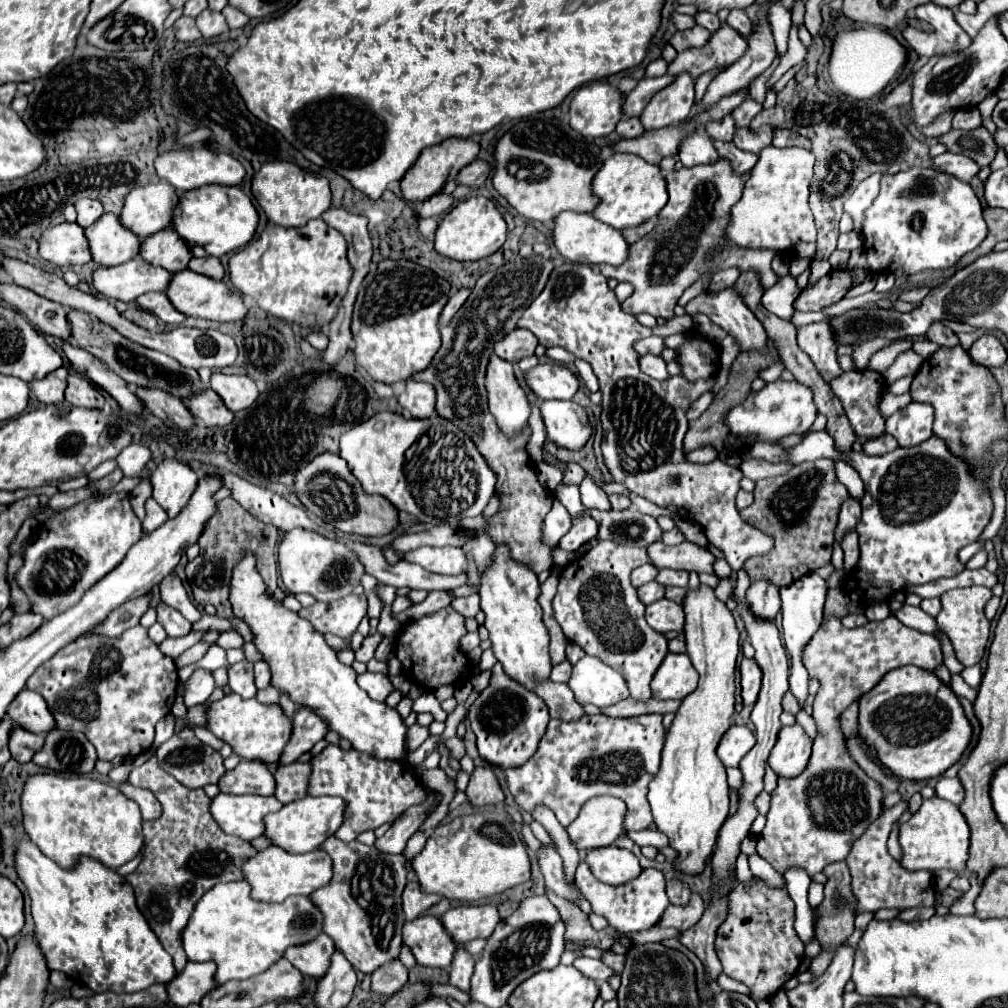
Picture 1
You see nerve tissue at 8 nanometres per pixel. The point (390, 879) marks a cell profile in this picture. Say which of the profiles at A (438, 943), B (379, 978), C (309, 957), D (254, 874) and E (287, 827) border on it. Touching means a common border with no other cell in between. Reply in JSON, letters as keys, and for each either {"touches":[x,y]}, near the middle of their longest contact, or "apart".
{"A":{"touches":[401,931]},"B":{"touches":[383,963]},"C":{"touches":[330,939]},"D":{"touches":[331,873]},"E":{"touches":[325,839]}}

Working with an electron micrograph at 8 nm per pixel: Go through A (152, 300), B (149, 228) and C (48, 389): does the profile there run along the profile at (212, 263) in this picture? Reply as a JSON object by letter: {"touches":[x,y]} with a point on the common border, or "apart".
{"A":"apart","B":"apart","C":"apart"}

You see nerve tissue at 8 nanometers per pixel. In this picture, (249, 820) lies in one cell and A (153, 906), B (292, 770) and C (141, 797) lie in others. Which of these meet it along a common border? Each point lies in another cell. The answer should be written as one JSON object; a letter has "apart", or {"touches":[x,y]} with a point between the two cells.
{"A":{"touches":[222,829]},"B":{"touches":[277,799]},"C":"apart"}

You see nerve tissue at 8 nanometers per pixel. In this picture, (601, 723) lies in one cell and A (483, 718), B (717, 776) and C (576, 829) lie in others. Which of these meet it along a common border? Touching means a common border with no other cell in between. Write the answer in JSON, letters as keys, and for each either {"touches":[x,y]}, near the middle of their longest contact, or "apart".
{"A":{"touches":[534,752]},"B":{"touches":[653,777]},"C":{"touches":[599,795]}}

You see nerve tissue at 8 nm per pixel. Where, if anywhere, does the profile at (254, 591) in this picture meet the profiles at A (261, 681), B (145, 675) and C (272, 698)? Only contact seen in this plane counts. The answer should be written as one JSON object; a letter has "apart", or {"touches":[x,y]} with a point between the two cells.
{"A":{"touches":[267,670]},"B":"apart","C":{"touches":[274,688]}}

